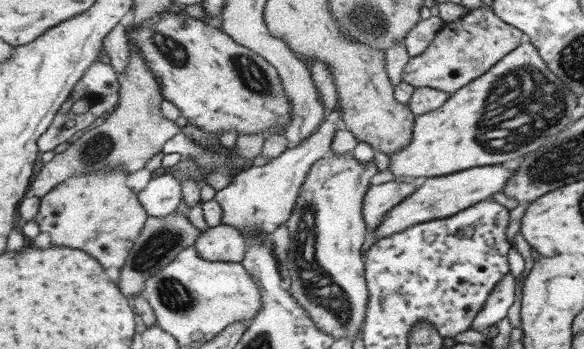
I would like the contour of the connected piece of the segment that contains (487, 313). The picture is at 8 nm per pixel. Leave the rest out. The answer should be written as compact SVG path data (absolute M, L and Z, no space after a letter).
M507 275L505 284L498 286L491 293L490 300L487 300L482 312L479 312L477 319L474 320L472 329L479 333L485 333L489 326L495 322L507 318L507 312L511 310L511 305L517 300L517 294L512 289L517 284L517 279L513 275Z

